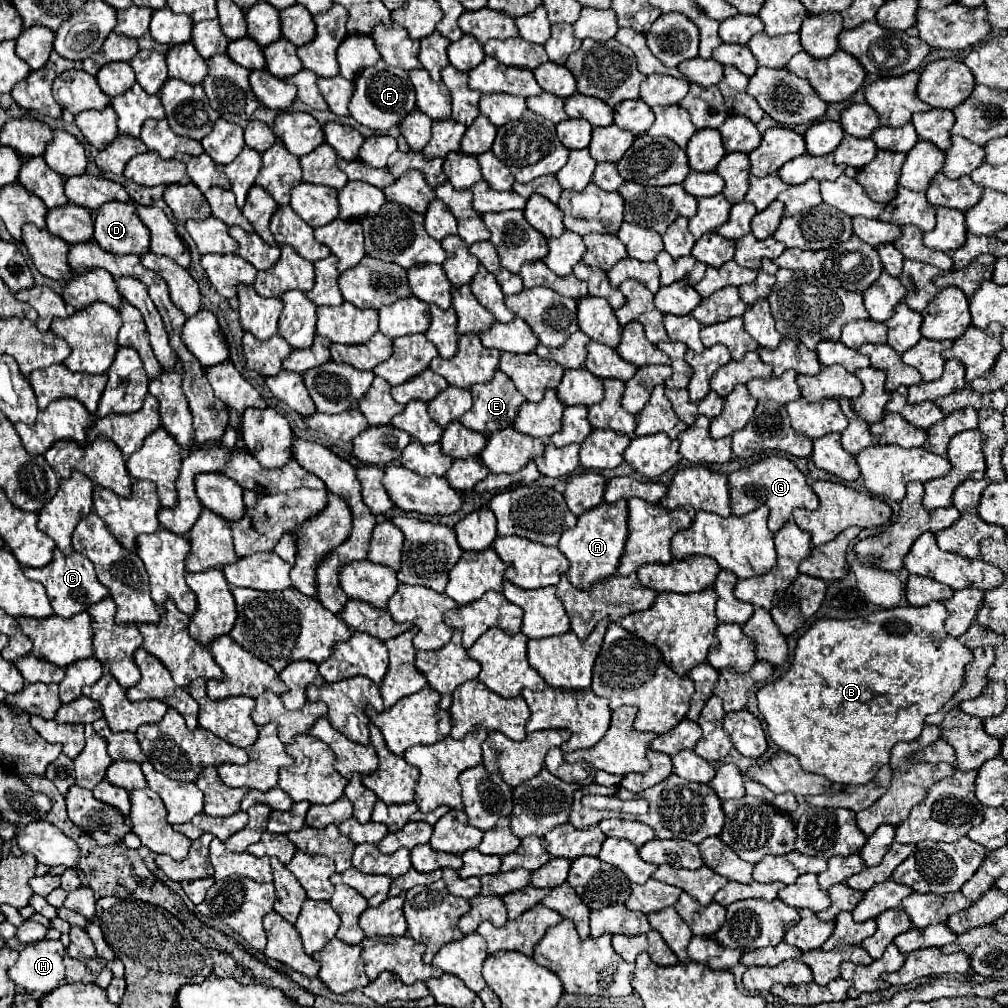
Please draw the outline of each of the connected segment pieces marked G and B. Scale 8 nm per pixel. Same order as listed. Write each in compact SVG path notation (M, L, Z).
M768 457L760 463L754 463L746 469L734 471L728 475L728 487L730 487L730 507L732 515L746 515L754 511L760 505L766 505L770 509L768 529L772 533L778 533L792 517L792 511L802 507L808 511L818 509L818 497L814 495L812 487L806 483L806 477L802 471L786 457Z
M934 601L930 605L924 607L894 607L894 609L884 609L884 611L876 611L870 613L864 619L820 619L816 621L800 639L796 645L796 653L794 653L794 661L792 667L788 669L788 673L758 689L756 699L758 699L758 709L764 715L766 723L768 723L768 733L772 737L772 741L786 753L798 757L800 765L804 771L808 773L818 773L828 777L832 783L843 785L859 785L866 784L882 765L886 765L890 761L890 751L898 741L916 741L924 729L924 719L926 715L936 713L962 685L966 679L966 665L972 661L972 651L966 649L958 639L954 639L952 635L946 633L944 629L944 621L948 619L948 609Z

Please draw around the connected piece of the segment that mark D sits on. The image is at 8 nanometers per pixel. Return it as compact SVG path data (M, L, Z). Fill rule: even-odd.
M106 203L102 211L94 213L94 241L114 255L146 255L150 251L150 233L144 223L134 215L134 203Z

